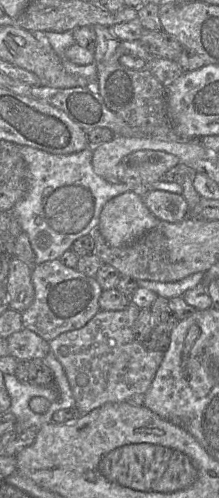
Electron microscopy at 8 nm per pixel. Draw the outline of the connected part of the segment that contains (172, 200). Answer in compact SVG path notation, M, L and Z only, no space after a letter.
M155 189L139 192L146 207L159 221L177 223L188 217L188 204L182 195Z

